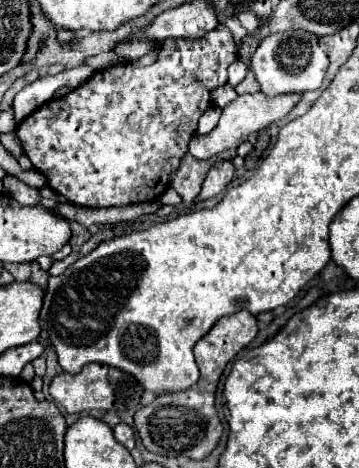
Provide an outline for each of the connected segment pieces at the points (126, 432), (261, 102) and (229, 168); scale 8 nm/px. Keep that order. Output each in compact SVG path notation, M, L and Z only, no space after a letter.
M120 422L120 424L114 428L114 438L116 438L120 444L124 444L128 450L134 450L134 448L136 448L134 430L132 430L128 424L124 424L124 422Z
M262 92L238 96L234 102L230 102L228 106L222 108L220 122L210 134L206 134L206 136L196 134L190 140L190 154L196 160L208 160L210 156L216 156L218 152L222 152L226 148L238 148L240 144L244 144L248 140L248 136L252 132L260 132L260 130L268 128L272 122L282 120L298 104L300 98L302 98L302 94L284 94L284 96L272 96L270 98L270 96L264 96Z
M218 160L208 172L198 200L206 200L206 198L220 194L230 184L232 176L234 176L234 164L230 160Z

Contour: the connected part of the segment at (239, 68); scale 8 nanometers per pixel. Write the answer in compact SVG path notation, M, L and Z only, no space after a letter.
M236 60L230 68L228 68L228 84L230 86L238 86L246 76L246 66L242 60Z

